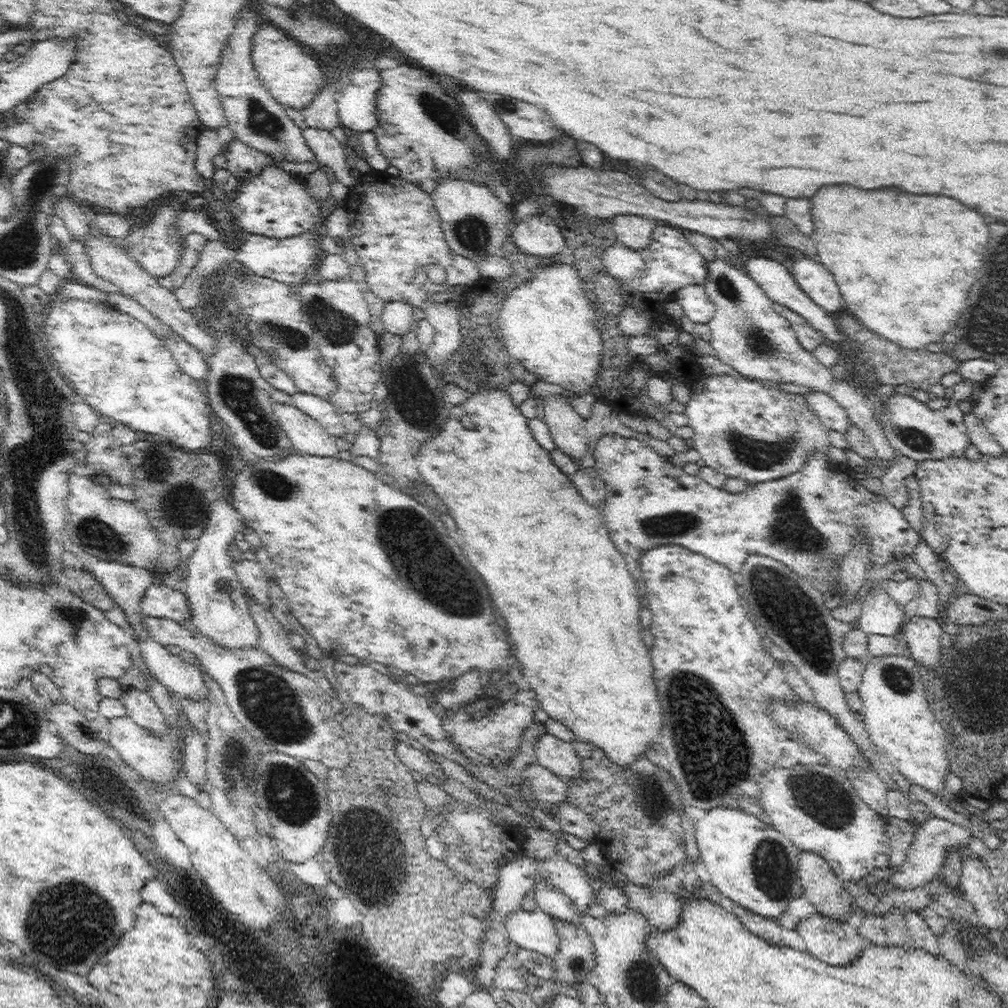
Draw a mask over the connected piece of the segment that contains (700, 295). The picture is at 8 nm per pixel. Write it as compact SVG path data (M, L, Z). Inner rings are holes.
M702 284L678 289L673 299L676 299L694 325L710 324L710 320L716 315L715 305L704 293Z

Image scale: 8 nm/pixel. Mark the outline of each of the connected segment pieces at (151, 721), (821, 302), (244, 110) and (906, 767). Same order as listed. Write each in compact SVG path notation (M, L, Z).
M129 686L124 688L119 698L126 709L127 716L136 724L154 732L162 732L167 726L167 713L157 705L157 702L152 698L149 689L136 690Z
M808 257L795 260L789 269L800 290L804 291L820 309L837 312L842 304L842 295L830 272L818 260Z
M249 2L245 6L247 13L242 11L242 14L238 16L229 45L224 49L215 80L226 112L228 125L234 131L235 138L239 138L242 142L262 152L268 154L283 152L289 158L294 159L294 164L298 166L313 166L314 155L306 147L301 133L302 129L294 124L292 119L286 115L284 108L266 90L253 67L250 38L257 31L261 22L254 17L254 13L249 14L251 10L252 5Z
M882 656L868 662L858 691L865 706L863 722L877 753L885 756L907 781L941 797L946 794L947 778L952 773L951 760L946 750L946 732L930 710L921 673L909 657Z

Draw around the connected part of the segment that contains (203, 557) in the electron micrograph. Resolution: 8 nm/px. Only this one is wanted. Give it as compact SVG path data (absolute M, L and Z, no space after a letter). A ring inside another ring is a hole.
M224 498L212 505L211 515L208 519L206 528L195 544L196 549L193 555L187 560L187 579L185 580L185 590L189 619L194 630L213 638L215 642L222 646L238 648L242 646L254 646L257 644L258 629L253 616L251 615L248 600L243 593L241 580L237 577L236 565L229 556L228 548L237 532L244 529L241 516L233 505L229 505Z

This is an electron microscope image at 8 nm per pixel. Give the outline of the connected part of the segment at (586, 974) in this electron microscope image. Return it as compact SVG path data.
M555 919L558 930L559 947L556 954L552 955L554 967L554 978L552 979L556 986L566 986L566 988L578 988L584 982L591 982L592 974L596 968L596 957L594 949L590 943L590 936L582 925L570 925Z

